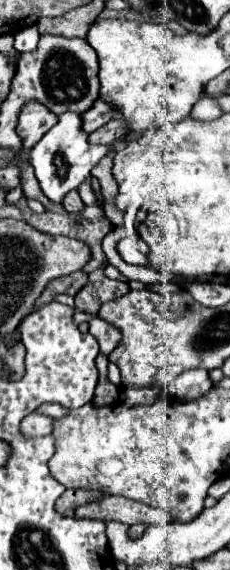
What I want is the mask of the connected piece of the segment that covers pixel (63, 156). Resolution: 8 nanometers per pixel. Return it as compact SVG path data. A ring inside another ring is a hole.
M66 111L58 115L58 123L44 135L30 153L30 163L34 167L36 179L40 181L40 189L54 203L62 203L62 197L78 187L80 183L90 179L90 171L98 165L98 161L108 155L114 147L110 145L94 145L88 141L88 133L82 129L82 115L74 111Z

